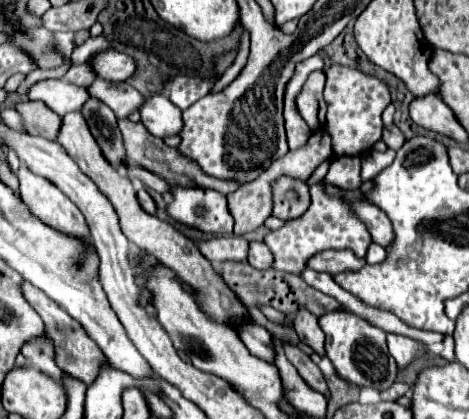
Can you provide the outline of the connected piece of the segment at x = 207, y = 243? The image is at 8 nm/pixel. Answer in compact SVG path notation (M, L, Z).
M216 236L208 240L196 242L200 254L214 262L226 262L226 260L246 260L248 242L242 236Z

